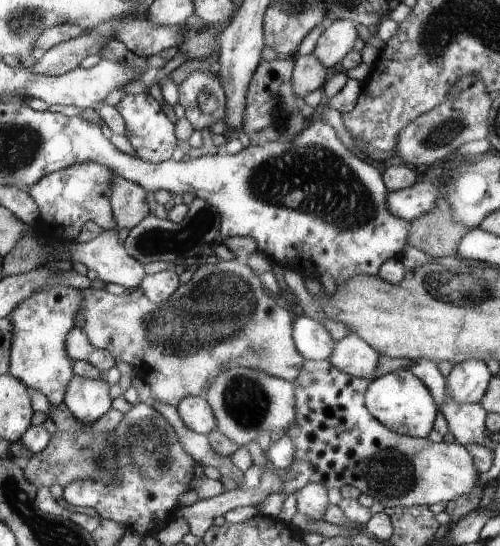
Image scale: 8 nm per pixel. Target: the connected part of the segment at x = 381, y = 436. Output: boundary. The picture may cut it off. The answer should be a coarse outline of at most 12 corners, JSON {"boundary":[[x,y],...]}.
{"boundary":[[306,360],[290,492],[354,486],[385,508],[450,503],[478,486],[464,445],[382,426],[368,380]]}

